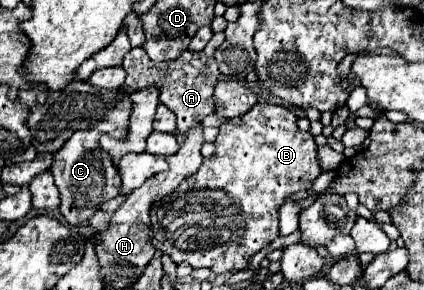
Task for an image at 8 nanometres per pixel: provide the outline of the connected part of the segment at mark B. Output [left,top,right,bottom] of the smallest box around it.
[151,102,323,274]

